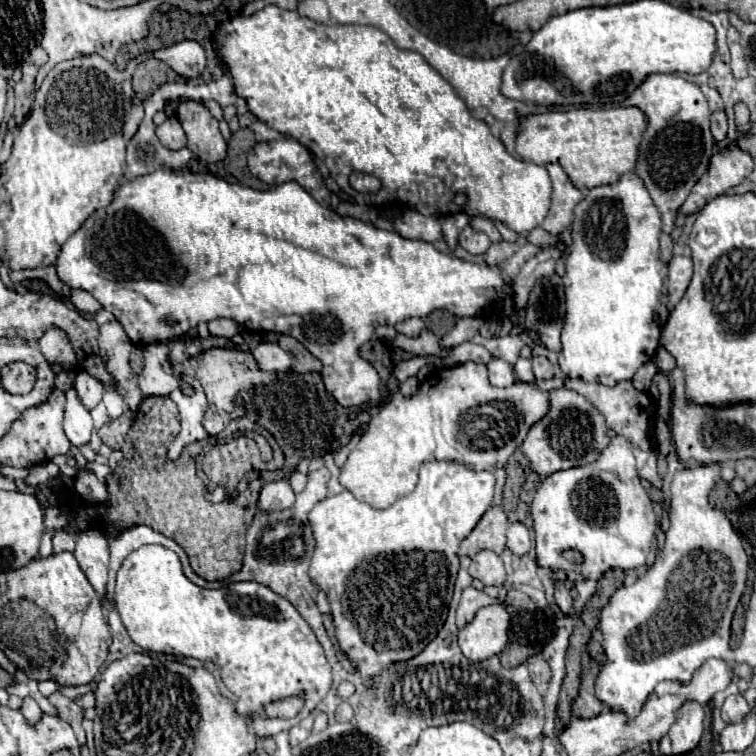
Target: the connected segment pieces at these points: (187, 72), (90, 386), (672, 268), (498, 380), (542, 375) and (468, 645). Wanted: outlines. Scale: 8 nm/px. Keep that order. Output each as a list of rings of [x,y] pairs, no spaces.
[[[182,40],[170,48],[162,48],[152,54],[154,58],[164,60],[174,72],[178,72],[184,78],[200,76],[206,66],[204,48],[194,40]]]
[[[76,372],[74,388],[76,388],[78,398],[86,410],[96,408],[96,404],[102,400],[102,394],[104,394],[104,386],[86,372]]]
[[[674,256],[668,264],[668,310],[672,310],[684,296],[692,278],[692,258]]]
[[[496,358],[490,360],[488,362],[488,372],[490,372],[490,382],[494,386],[506,388],[506,386],[512,386],[516,382],[514,370],[512,370],[512,366],[506,360],[496,360]]]
[[[534,356],[534,372],[536,372],[536,380],[546,380],[554,376],[552,364],[544,356]]]
[[[492,604],[480,608],[476,618],[458,632],[462,654],[472,662],[500,654],[508,642],[508,626],[510,612],[504,606]]]

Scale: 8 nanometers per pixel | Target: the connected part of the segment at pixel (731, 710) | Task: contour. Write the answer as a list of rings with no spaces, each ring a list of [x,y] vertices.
[[[742,694],[728,696],[722,706],[722,720],[726,724],[734,724],[734,722],[740,722],[748,712],[750,712],[750,704]]]

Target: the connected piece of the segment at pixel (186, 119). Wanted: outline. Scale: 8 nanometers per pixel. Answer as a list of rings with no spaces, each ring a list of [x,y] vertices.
[[[180,102],[178,120],[188,136],[188,148],[204,162],[222,162],[226,158],[226,140],[220,134],[218,120],[202,102]]]

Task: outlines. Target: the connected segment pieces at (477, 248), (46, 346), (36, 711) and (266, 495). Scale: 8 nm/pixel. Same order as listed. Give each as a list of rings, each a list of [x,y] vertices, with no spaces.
[[[466,226],[460,232],[460,246],[464,246],[470,254],[484,254],[488,250],[488,246],[492,244],[490,238],[484,232],[476,232],[472,230],[472,226]]]
[[[48,330],[40,342],[40,352],[46,356],[48,364],[58,364],[64,372],[70,372],[76,366],[76,354],[62,330]]]
[[[24,698],[24,700],[22,700],[22,708],[20,708],[20,712],[24,714],[24,718],[26,718],[30,724],[36,724],[36,722],[40,720],[40,716],[42,716],[40,706],[38,706],[32,698]]]
[[[288,480],[278,482],[266,482],[260,490],[258,508],[262,512],[280,512],[294,504],[294,492],[288,484]]]

